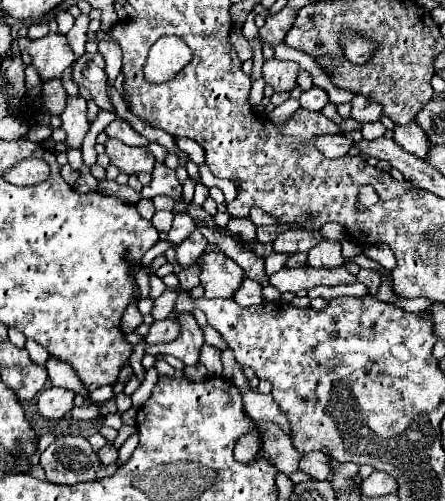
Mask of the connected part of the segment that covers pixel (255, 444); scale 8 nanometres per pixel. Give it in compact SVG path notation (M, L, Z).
M253 421L251 431L237 439L237 445L235 445L233 451L235 451L233 457L239 463L251 463L255 459L255 455L259 453L259 433L257 433L257 427L255 427L255 421Z

